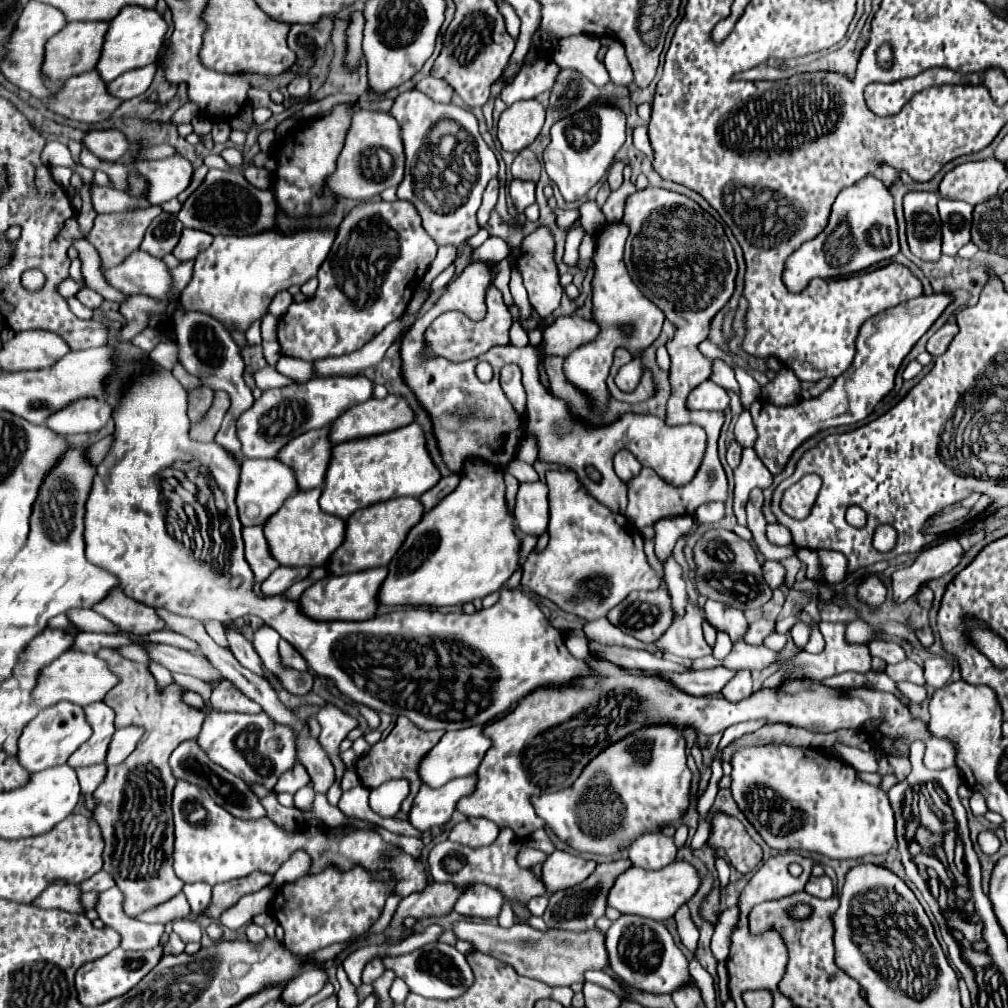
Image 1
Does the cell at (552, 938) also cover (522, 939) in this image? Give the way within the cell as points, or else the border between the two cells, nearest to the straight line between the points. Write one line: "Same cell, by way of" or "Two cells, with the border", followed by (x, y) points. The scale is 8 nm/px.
Same cell, by way of (535, 946)

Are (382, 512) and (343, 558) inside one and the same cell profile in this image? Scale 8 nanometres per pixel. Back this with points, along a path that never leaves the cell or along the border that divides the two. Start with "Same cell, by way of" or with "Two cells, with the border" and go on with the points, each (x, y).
Same cell, by way of (366, 545), (346, 554)

